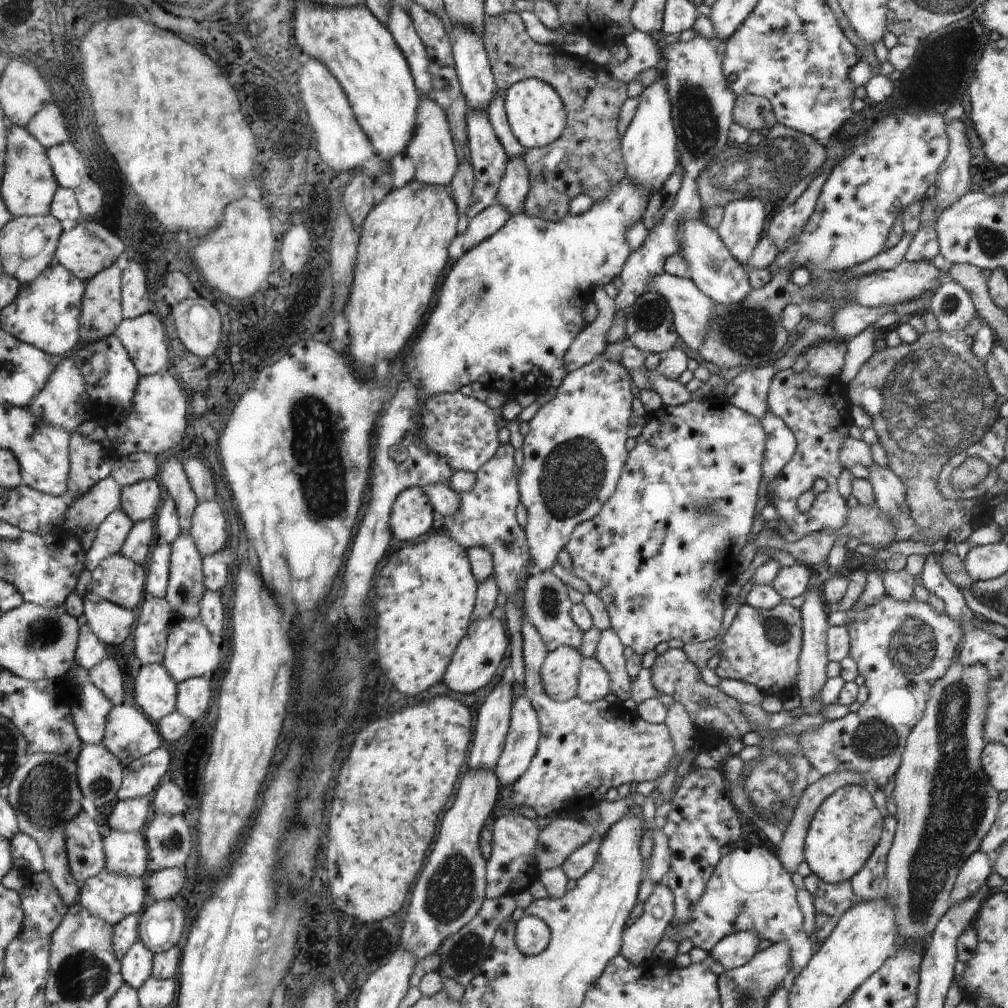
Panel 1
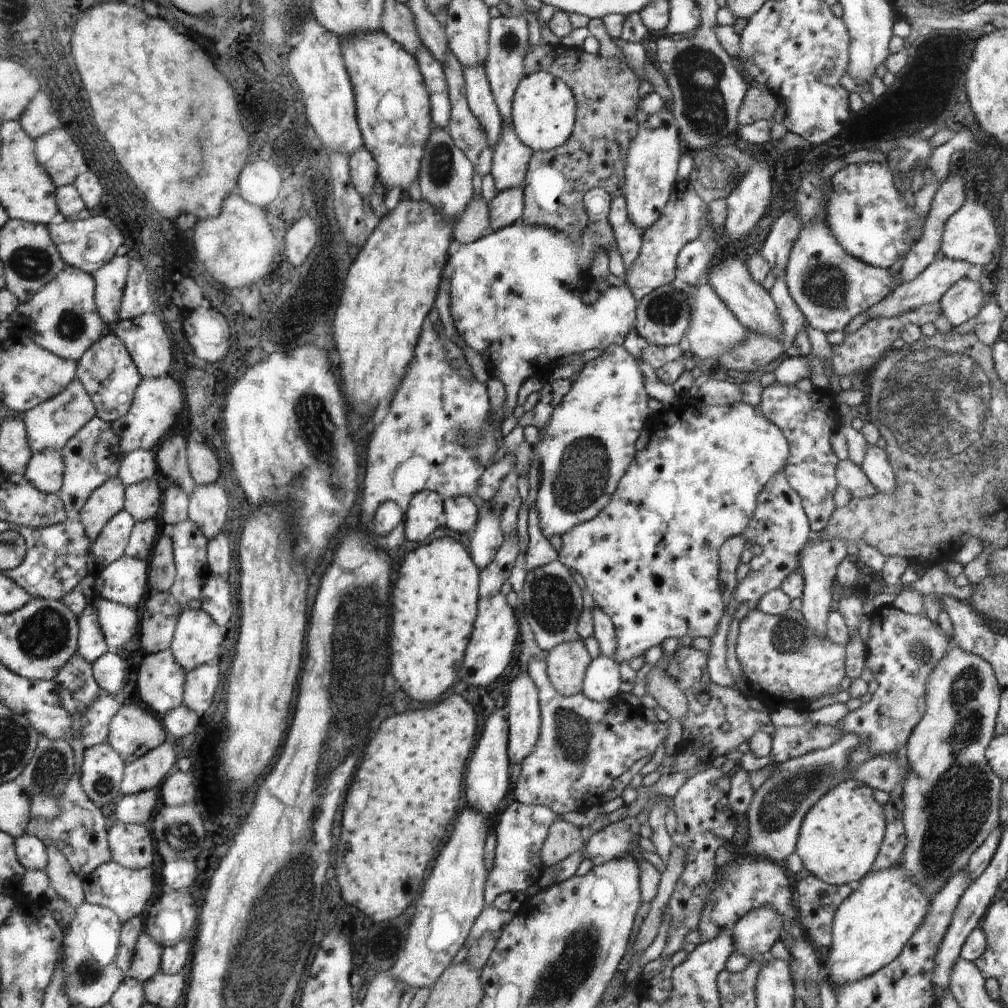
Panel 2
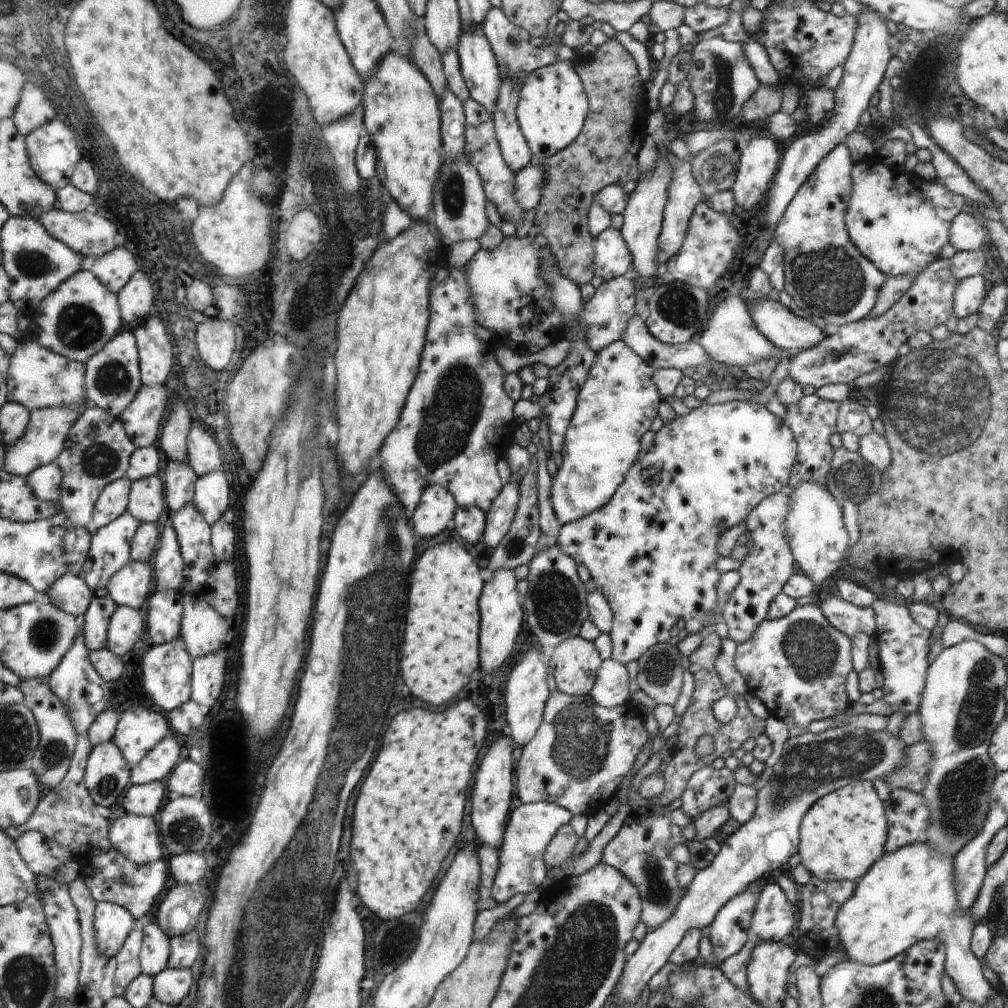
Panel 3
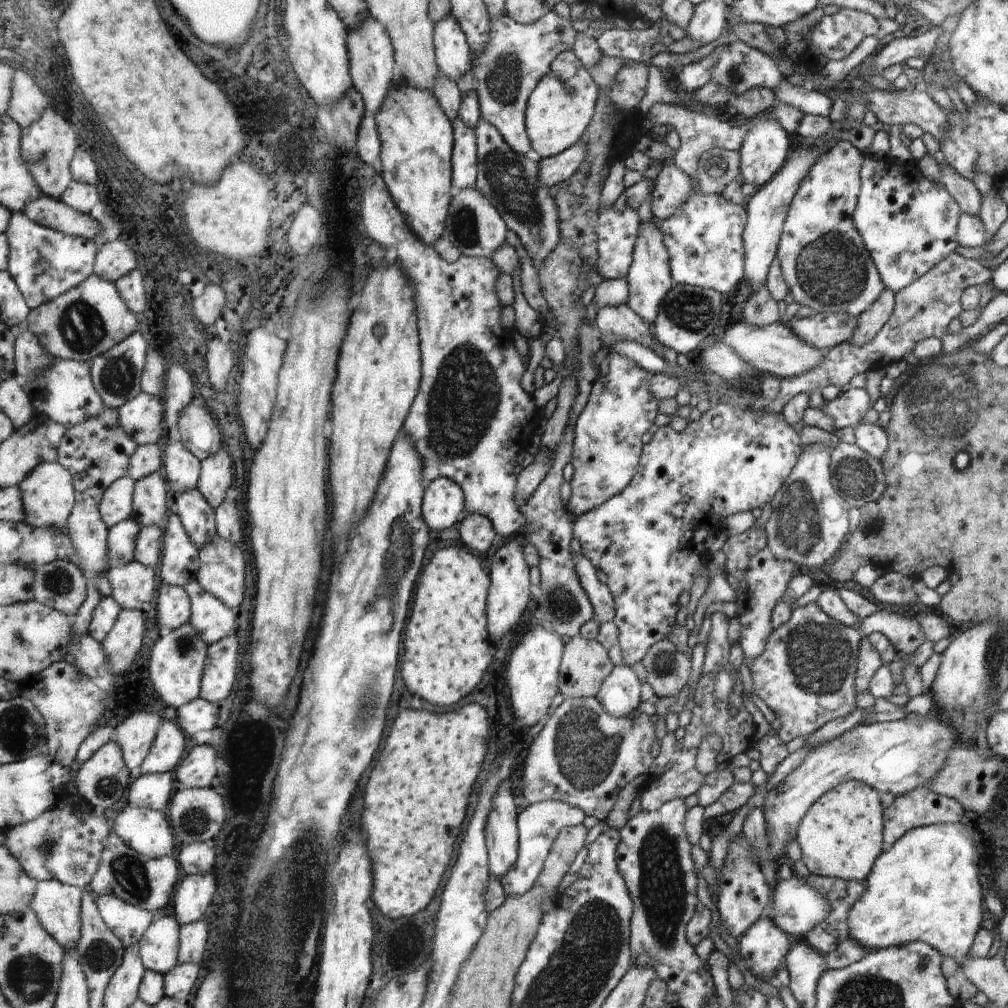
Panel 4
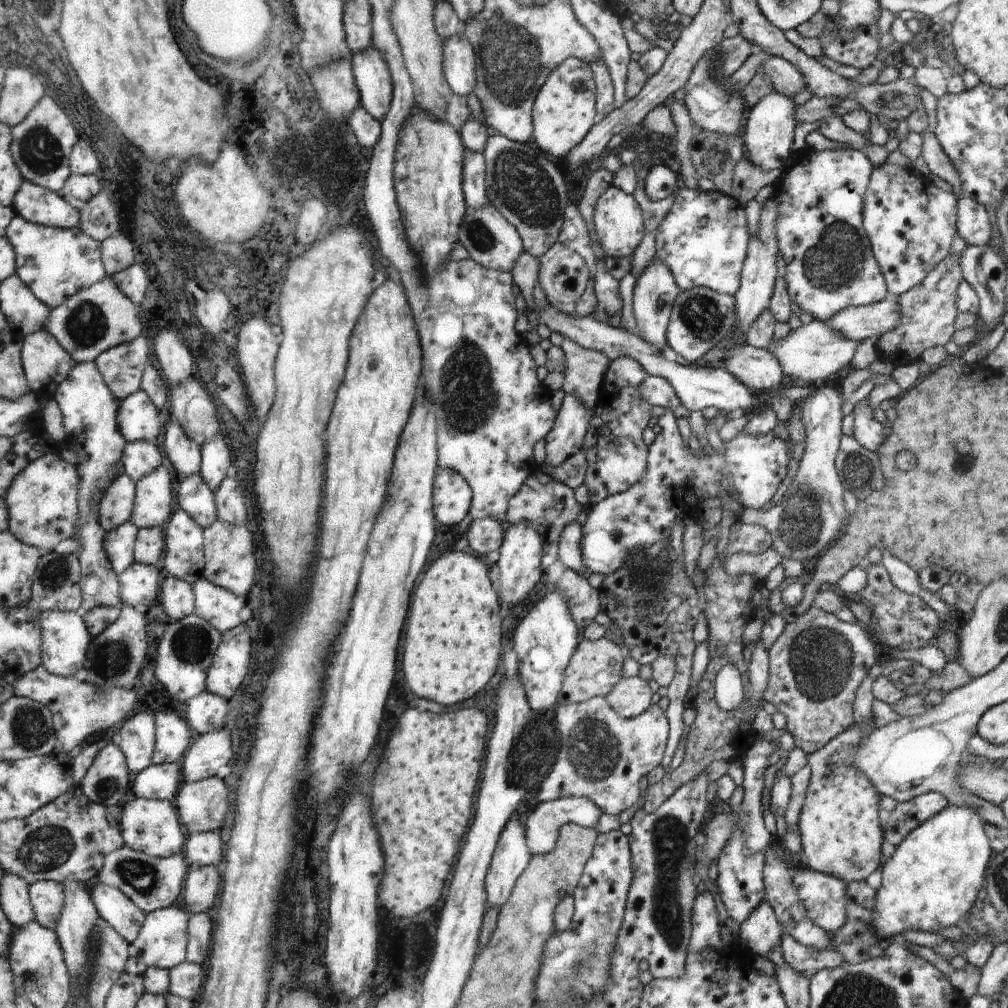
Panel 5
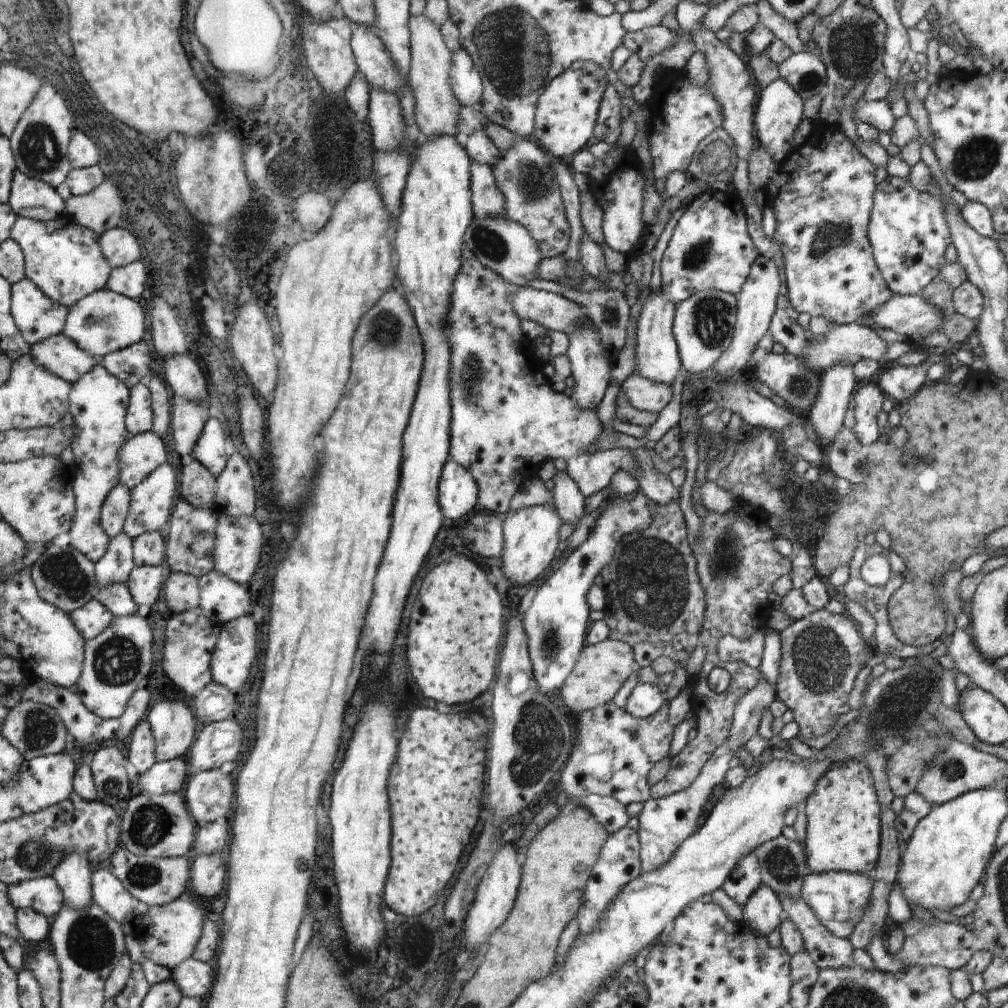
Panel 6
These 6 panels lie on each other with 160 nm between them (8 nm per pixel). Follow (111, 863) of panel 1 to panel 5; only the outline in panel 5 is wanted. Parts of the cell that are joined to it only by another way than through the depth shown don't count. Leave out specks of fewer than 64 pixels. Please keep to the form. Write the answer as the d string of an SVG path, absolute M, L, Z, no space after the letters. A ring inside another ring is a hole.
M138 797L131 803L125 804L123 815L119 816L119 825L123 839L128 848L152 857L169 857L178 855L184 844L184 834L180 830L178 810L173 802L143 799Z

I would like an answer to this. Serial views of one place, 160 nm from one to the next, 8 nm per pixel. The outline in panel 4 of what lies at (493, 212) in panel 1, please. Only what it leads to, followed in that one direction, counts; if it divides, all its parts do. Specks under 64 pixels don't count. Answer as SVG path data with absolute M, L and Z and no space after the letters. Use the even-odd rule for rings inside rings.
M580 140L566 151L539 160L539 181L548 188L564 182L579 169L587 153L587 143Z

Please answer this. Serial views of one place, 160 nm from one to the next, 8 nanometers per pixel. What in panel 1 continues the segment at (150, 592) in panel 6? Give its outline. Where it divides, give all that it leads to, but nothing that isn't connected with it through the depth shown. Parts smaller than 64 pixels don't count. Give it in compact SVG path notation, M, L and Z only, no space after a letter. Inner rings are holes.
M116 553L92 570L88 588L100 598L132 611L142 600L144 582L147 582L144 568L128 557Z

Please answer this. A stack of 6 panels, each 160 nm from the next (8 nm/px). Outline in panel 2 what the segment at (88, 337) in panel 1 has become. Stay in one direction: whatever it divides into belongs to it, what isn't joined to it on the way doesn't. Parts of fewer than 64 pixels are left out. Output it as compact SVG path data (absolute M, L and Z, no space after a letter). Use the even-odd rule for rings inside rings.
M116 256L94 274L95 304L104 324L114 325L120 320L129 267L128 258Z

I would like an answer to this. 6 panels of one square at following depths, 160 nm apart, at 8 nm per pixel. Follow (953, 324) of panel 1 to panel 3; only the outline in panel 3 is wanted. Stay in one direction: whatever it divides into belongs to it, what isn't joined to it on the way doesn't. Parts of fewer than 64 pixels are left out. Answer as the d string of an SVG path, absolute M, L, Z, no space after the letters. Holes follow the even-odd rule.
M981 274L962 279L953 294L954 314L961 319L977 313L988 288Z

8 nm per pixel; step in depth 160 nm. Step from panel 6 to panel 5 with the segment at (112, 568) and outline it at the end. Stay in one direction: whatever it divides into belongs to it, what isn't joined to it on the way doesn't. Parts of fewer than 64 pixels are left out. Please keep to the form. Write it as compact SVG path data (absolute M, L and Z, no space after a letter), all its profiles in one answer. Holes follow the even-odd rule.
M130 521L109 530L105 536L105 550L117 574L125 571L135 562L135 540L139 528Z

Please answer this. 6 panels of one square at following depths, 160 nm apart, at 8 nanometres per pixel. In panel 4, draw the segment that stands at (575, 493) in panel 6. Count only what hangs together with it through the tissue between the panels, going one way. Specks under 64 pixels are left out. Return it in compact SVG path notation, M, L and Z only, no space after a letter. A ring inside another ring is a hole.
M581 553L573 554L574 568L579 576L580 584L586 591L593 608L593 619L598 624L610 622L615 617L615 602L607 585L596 577L596 568Z

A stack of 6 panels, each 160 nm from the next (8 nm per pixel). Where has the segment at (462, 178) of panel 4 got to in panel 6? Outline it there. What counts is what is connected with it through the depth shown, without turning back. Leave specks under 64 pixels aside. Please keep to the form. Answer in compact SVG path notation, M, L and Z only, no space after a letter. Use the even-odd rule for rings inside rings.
M472 162L472 189L475 195L476 218L488 218L504 215L504 196L496 184L493 168L486 164Z

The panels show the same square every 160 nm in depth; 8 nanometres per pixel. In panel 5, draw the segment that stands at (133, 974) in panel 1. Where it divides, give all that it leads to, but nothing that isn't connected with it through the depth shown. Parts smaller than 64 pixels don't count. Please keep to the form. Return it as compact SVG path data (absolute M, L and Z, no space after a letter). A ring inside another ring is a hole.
M174 906L147 913L142 932L127 948L129 956L137 956L147 967L170 970L178 966L186 960L186 942L190 942L188 923L186 914Z

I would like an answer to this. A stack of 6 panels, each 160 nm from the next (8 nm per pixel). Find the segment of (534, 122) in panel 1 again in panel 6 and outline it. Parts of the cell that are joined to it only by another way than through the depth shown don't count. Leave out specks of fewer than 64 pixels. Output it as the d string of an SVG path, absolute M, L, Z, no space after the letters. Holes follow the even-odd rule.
M576 61L542 92L536 106L532 138L550 157L566 158L593 142L600 104L608 88L606 71L595 61Z

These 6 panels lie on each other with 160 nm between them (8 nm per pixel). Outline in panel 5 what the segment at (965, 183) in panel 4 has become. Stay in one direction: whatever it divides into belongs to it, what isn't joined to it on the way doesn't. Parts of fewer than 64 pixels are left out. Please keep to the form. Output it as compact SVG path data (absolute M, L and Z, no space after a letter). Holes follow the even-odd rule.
M924 132L921 136L923 140L921 155L924 157L930 172L948 182L952 186L953 195L957 199L964 197L958 171L942 150L942 145L938 142L938 139L929 132Z

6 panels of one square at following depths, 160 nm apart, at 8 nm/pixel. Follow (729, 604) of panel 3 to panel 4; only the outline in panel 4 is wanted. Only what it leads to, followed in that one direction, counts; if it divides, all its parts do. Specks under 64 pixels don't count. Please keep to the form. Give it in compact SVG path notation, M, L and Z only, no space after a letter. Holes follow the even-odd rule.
M766 546L762 550L759 550L752 558L748 561L746 572L739 582L739 587L736 592L740 595L740 598L735 602L738 607L738 612L740 615L736 616L738 622L741 624L740 637L737 640L738 644L742 646L744 653L744 658L750 660L760 656L762 650L764 650L764 645L773 631L773 626L771 625L771 614L774 606L778 600L781 600L782 596L786 592L788 583L790 579L797 573L796 565L789 560L776 558L771 553L771 550Z

